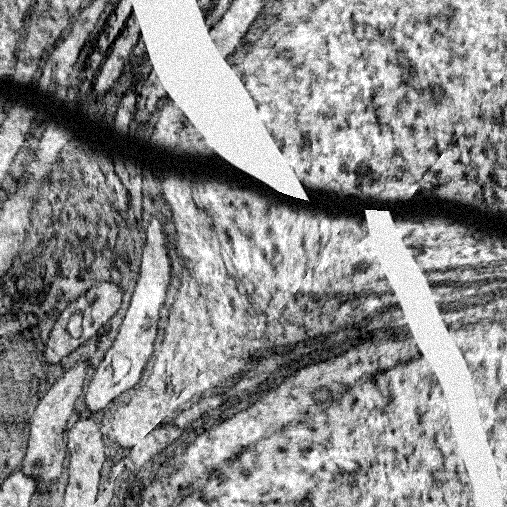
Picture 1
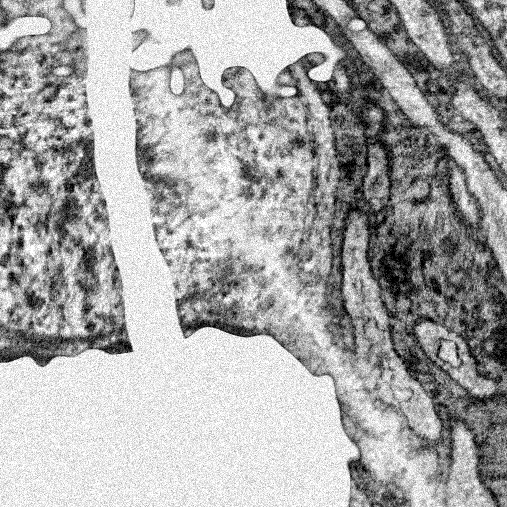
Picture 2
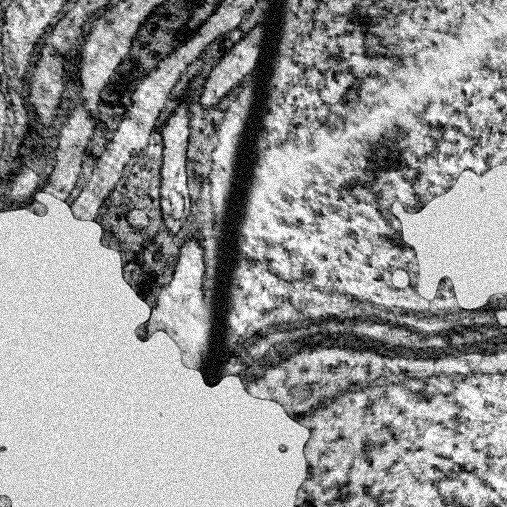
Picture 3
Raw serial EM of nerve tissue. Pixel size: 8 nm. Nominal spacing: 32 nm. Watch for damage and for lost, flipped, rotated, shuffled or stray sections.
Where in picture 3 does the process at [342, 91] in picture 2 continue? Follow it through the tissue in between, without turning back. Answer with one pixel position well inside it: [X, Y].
[240, 62]

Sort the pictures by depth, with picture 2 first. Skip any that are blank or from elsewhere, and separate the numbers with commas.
2, 3, 1

